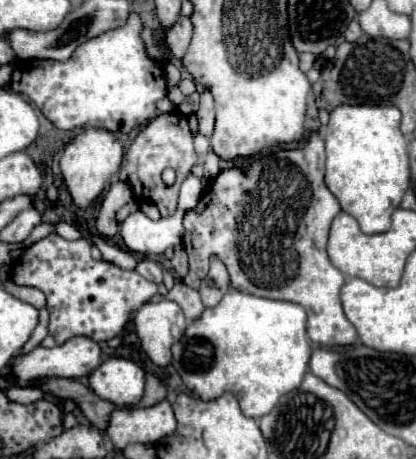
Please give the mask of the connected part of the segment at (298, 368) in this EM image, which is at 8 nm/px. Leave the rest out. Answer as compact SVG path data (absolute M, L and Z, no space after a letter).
M229 289L229 293L225 293L219 305L205 309L201 319L191 323L181 341L173 345L171 365L181 375L183 383L203 401L217 399L223 393L233 393L245 417L253 419L263 417L277 405L281 395L297 389L297 385L301 385L303 381L311 357L311 345L305 333L305 321L307 321L305 309L297 303L255 297L249 293L241 293L237 289Z

